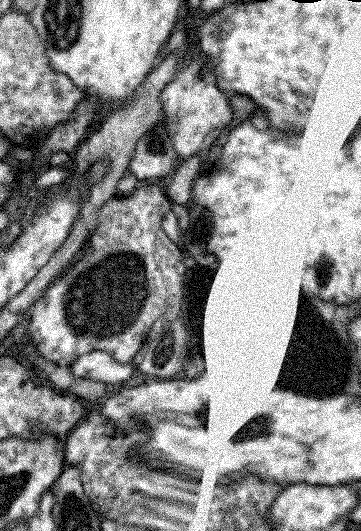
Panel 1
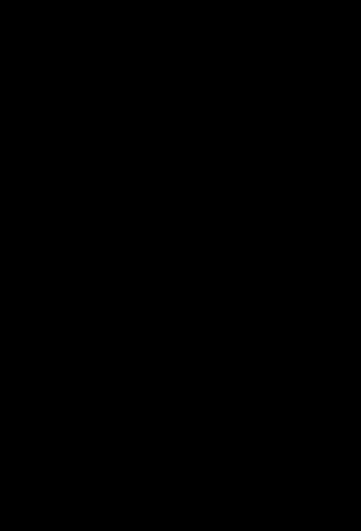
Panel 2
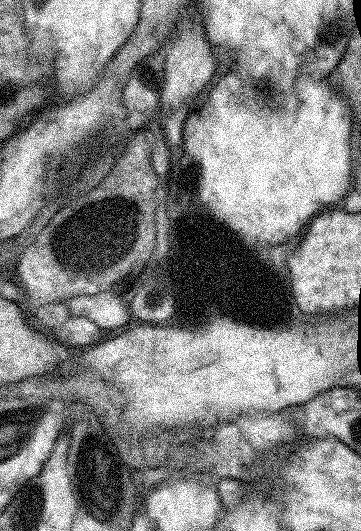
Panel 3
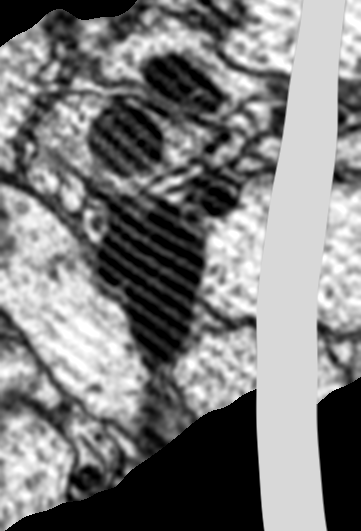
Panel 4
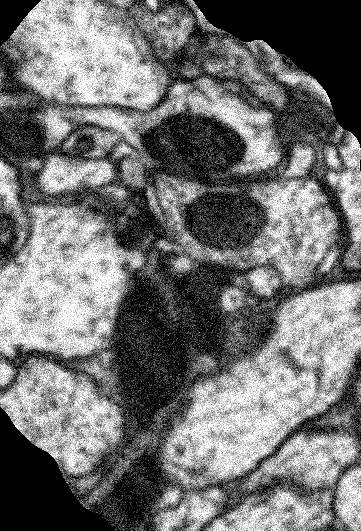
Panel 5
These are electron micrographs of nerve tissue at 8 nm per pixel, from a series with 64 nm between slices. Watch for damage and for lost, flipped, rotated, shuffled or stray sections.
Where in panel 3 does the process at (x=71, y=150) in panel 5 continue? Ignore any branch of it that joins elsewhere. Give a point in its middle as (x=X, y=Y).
(x=146, y=82)

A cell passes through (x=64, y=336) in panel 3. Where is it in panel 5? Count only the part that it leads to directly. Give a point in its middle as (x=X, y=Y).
(x=242, y=228)

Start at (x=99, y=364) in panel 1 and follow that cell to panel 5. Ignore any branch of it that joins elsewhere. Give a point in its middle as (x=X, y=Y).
(x=265, y=280)

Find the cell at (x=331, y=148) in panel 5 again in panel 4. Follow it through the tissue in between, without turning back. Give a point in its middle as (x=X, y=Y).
(x=50, y=72)

